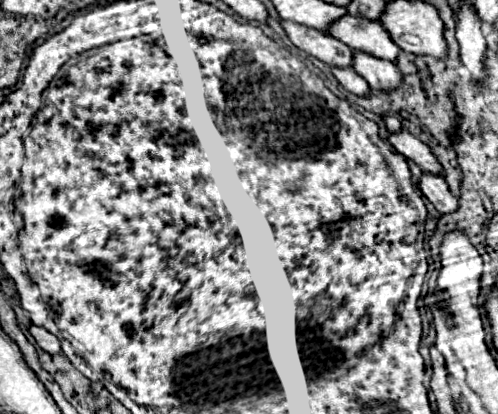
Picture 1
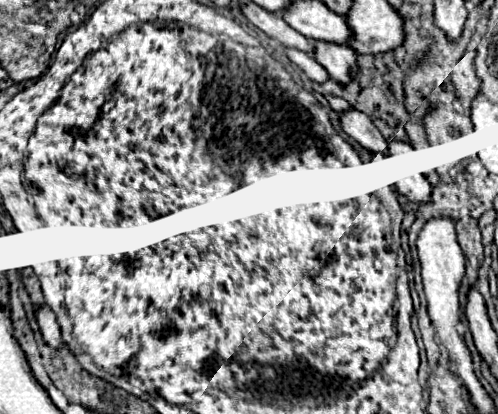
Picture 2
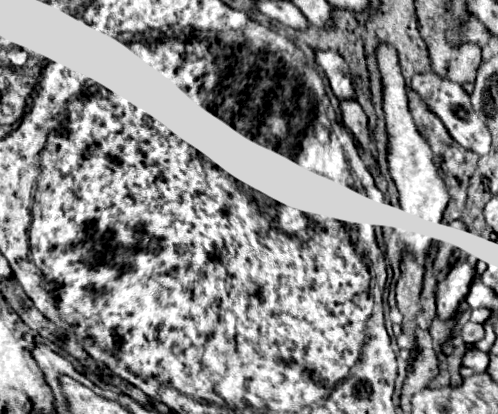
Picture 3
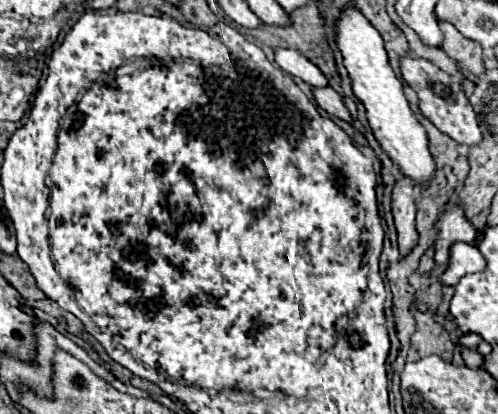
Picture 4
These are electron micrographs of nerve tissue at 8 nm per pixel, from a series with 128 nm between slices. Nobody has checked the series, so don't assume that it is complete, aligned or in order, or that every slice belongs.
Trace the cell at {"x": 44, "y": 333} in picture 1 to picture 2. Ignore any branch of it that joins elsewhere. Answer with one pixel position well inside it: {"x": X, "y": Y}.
{"x": 46, "y": 318}

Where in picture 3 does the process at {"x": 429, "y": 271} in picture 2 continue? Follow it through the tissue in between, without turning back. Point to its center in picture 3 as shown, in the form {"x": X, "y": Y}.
{"x": 423, "y": 200}

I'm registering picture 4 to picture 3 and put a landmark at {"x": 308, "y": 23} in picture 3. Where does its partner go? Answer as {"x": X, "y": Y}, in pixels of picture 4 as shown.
{"x": 286, "y": 38}

